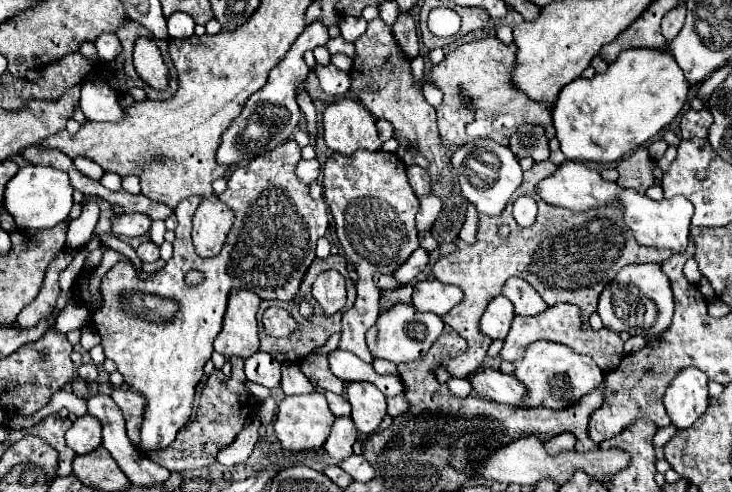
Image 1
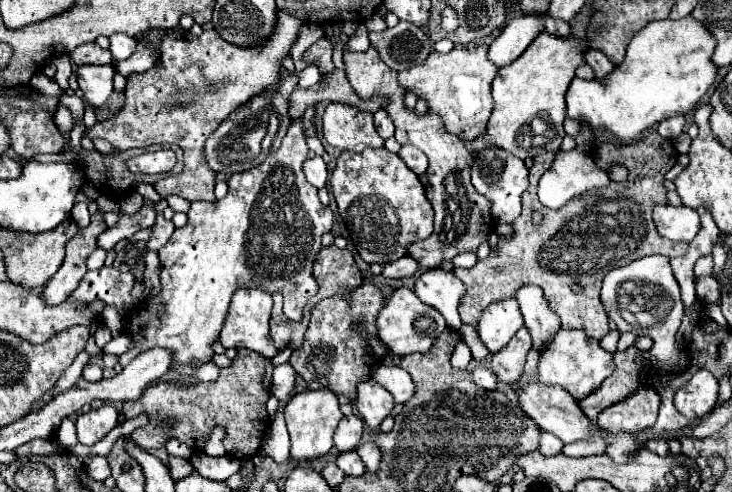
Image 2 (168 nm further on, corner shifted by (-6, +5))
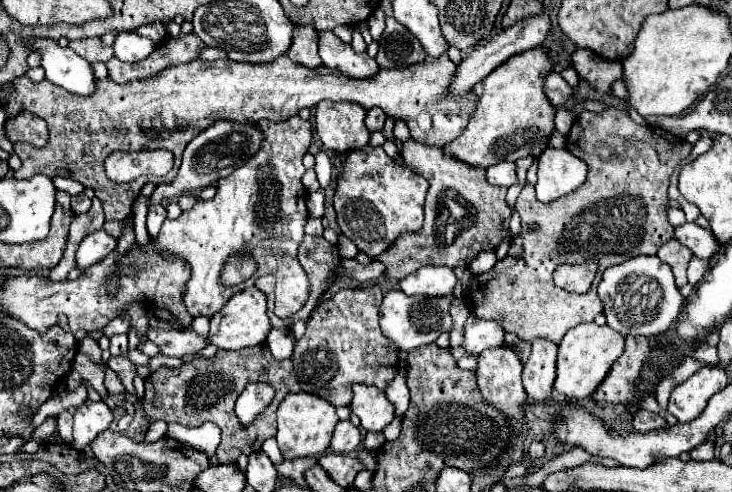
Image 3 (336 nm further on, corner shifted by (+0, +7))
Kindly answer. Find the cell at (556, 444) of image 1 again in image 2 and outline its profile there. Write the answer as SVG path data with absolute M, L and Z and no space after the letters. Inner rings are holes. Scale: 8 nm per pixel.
M542 432L538 452L540 452L540 454L546 454L546 456L556 456L556 454L560 454L562 446L564 446L564 444L562 444L562 442L560 442L560 440L558 440L554 434Z

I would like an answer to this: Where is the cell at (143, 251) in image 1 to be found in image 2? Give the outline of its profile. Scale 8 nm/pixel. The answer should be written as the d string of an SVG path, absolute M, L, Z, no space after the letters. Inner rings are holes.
M144 199L144 205L154 206L157 212L156 222L154 222L154 226L152 226L152 236L150 236L148 244L146 244L146 248L148 248L148 250L160 250L160 248L168 242L170 234L174 232L172 220L164 220L163 216L163 209L168 205L164 199L160 200L160 202L152 202Z

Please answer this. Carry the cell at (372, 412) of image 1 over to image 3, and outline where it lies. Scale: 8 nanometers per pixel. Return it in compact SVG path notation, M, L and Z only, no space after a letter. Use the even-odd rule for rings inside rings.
M368 384L352 386L352 412L360 418L360 424L368 432L378 432L394 418L394 406L388 402L384 390Z

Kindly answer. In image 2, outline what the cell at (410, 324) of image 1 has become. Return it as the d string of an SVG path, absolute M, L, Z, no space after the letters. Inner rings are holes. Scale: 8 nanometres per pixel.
M408 288L394 290L388 304L380 310L376 324L378 324L378 338L392 350L392 354L398 354L398 356L430 350L434 338L442 334L442 330L446 330L446 322L442 314L438 314L438 310L434 310L432 306L422 304L416 298L416 294Z

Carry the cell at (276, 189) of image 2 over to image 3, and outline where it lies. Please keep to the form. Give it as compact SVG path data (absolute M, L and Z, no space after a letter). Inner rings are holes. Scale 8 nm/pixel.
M292 116L284 122L258 122L266 132L264 144L248 164L238 168L226 178L218 180L218 190L212 200L196 200L194 208L182 212L176 220L166 220L162 232L156 238L158 254L172 254L184 260L192 268L192 276L186 282L184 304L192 316L212 318L230 298L238 292L238 286L224 286L220 282L222 268L232 254L246 254L256 260L258 268L248 286L264 274L276 276L276 316L290 318L308 300L308 276L298 262L298 246L304 238L304 226L308 222L306 188L302 186L302 174L306 172L302 156L312 142L312 126L300 116Z

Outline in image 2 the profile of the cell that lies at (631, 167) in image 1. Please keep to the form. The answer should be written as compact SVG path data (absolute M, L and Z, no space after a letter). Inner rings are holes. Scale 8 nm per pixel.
M648 132L642 138L638 138L638 142L628 142L628 144L618 144L612 140L596 140L592 156L594 162L602 168L602 170L610 170L612 164L620 164L628 168L628 178L626 182L610 182L610 186L600 188L600 190L592 190L588 194L582 194L574 200L570 200L566 206L562 206L560 210L550 210L546 206L542 206L538 202L536 196L536 184L540 174L552 164L554 160L554 153L546 152L545 154L538 154L534 158L534 166L530 168L530 186L528 190L522 194L522 212L518 216L518 220L512 222L514 228L514 238L510 242L506 240L498 240L498 252L490 254L484 260L478 260L472 268L454 268L454 274L464 282L466 286L466 294L462 296L460 302L460 316L462 322L466 324L478 324L480 314L484 312L484 308L492 302L500 302L500 300L508 300L516 296L516 290L520 286L526 284L536 284L542 288L550 310L556 310L556 314L560 316L560 322L564 328L574 330L574 328L582 328L586 330L586 334L590 338L604 338L604 334L608 334L608 316L604 316L604 308L600 302L600 286L602 286L602 278L616 266L626 266L638 258L644 256L652 256L652 254L662 254L666 258L674 258L674 256L682 256L686 254L688 244L684 242L672 242L662 238L656 232L654 220L652 220L652 208L656 204L668 204L666 200L666 188L664 188L664 176L666 172L676 164L678 158L678 150L674 148L674 142L668 138L662 138L658 132ZM534 212L542 212L544 218L540 224L532 224L532 214ZM570 284L582 284L584 290L574 294L570 290Z

